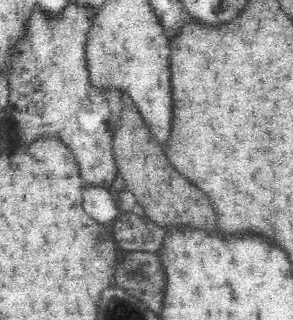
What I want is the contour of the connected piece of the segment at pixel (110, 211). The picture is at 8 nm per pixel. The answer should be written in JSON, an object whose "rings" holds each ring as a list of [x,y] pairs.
{"rings":[[[88,183],[82,189],[82,197],[84,197],[86,213],[90,213],[90,217],[94,217],[98,223],[110,225],[120,211],[109,188]]]}

